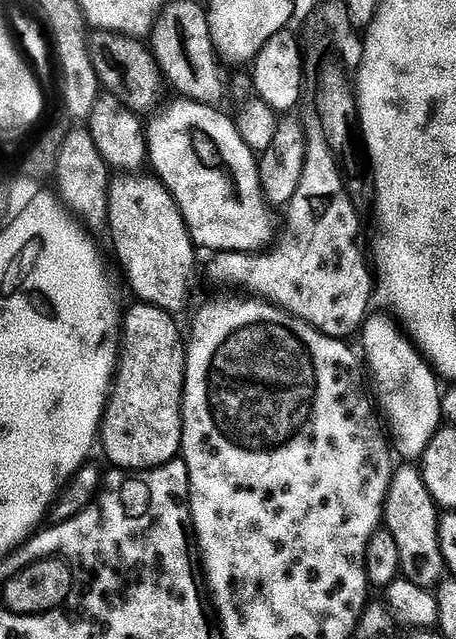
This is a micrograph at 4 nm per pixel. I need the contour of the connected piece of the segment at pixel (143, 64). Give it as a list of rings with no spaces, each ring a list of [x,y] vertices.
[[[95,30],[88,40],[88,54],[100,87],[115,94],[136,114],[143,116],[146,110],[154,111],[160,105],[159,93],[165,90],[165,79],[146,41],[132,38],[129,34],[114,34],[111,30]]]

